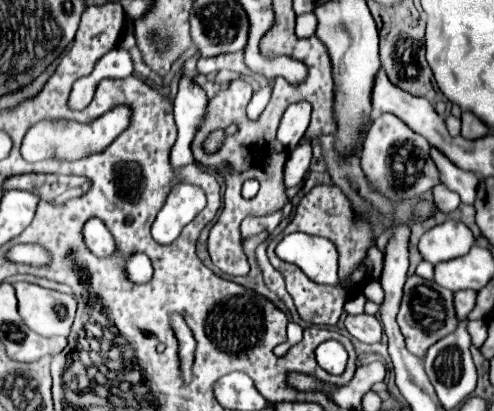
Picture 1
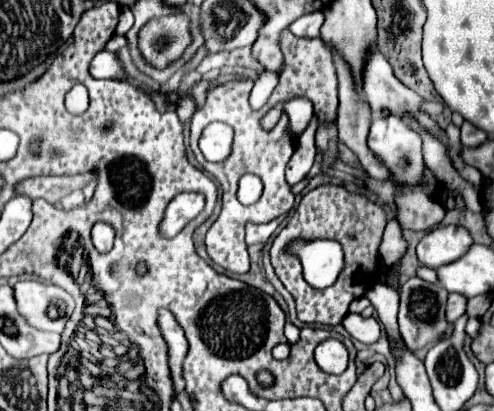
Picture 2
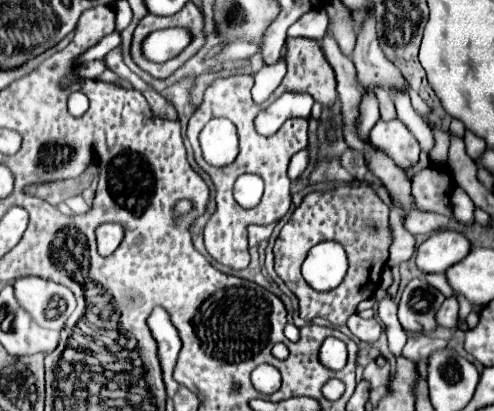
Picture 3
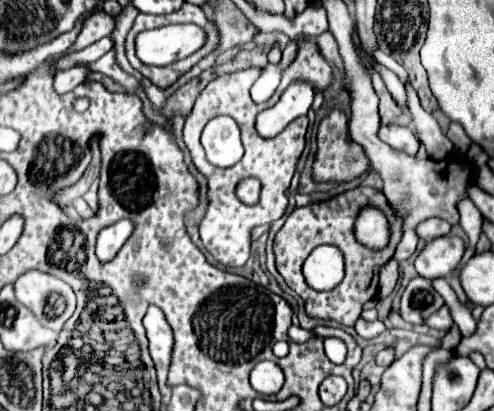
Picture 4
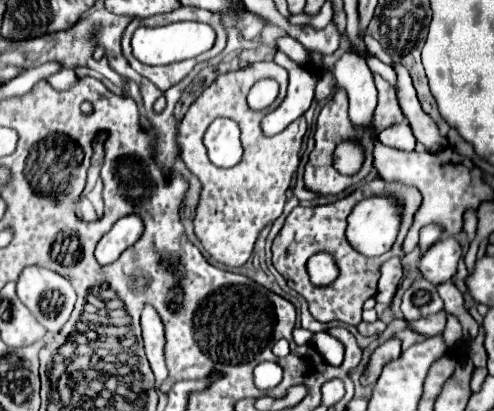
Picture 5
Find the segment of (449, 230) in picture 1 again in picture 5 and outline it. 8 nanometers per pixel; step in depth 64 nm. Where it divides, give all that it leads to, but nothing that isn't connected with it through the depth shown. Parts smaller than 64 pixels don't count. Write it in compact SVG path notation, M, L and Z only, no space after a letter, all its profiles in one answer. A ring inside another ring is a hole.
M448 236L438 240L420 260L420 272L422 276L432 284L444 284L452 280L452 276L458 270L458 262L462 258L460 244Z

